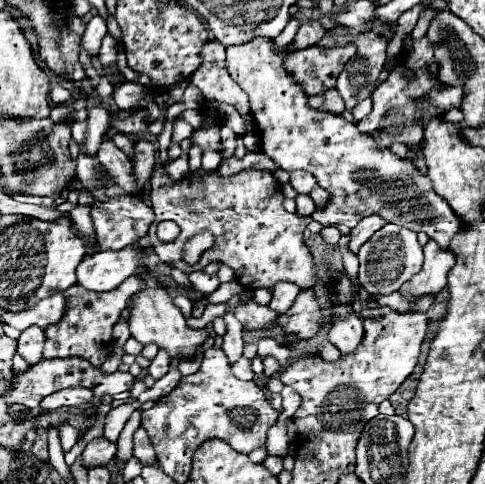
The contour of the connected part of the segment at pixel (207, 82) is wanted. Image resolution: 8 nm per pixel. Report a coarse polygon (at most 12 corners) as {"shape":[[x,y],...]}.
{"shape":[[204,42],[188,78],[208,102],[250,118],[246,94],[224,68],[224,46]]}

